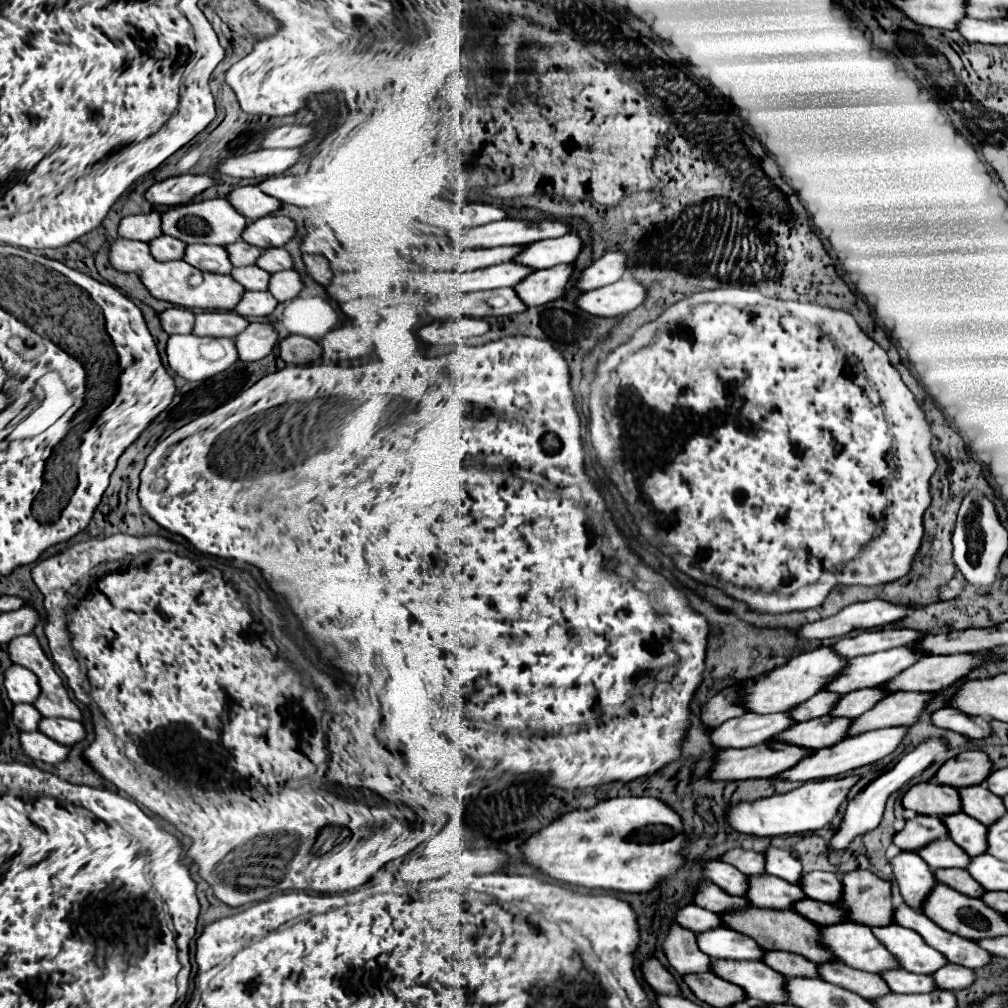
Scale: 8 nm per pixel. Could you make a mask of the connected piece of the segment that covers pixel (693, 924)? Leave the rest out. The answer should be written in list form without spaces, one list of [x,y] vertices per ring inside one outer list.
[[[688,904],[688,906],[678,908],[674,920],[682,928],[692,930],[692,932],[704,932],[704,930],[722,926],[722,920],[720,920],[718,914],[714,914],[710,910],[704,910],[704,908],[698,908],[696,904]]]

